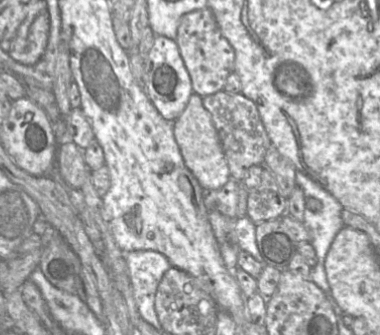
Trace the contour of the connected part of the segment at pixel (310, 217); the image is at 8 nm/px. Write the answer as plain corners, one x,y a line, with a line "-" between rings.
296,171
296,184
302,188
306,198
315,197
323,203
319,213
305,208
303,224
309,232
310,243
317,255
317,264
311,271
312,280
324,293
331,293
325,258
337,233
344,227
341,217
344,207
330,192
301,171

